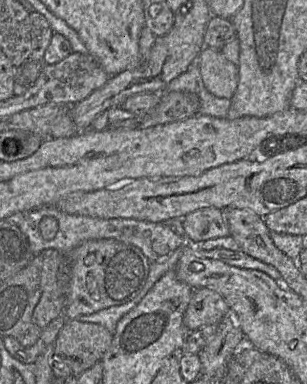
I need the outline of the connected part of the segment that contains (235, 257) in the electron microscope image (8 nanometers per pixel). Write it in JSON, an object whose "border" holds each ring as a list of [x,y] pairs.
{"border":[[[194,246],[194,253],[199,258],[216,259],[223,261],[230,266],[241,269],[261,271],[269,275],[274,280],[282,278],[281,274],[276,268],[253,258],[240,250],[232,251],[224,248],[216,248],[206,251],[204,249],[198,248],[198,246]]]}

